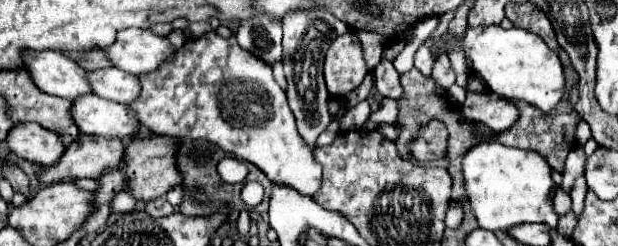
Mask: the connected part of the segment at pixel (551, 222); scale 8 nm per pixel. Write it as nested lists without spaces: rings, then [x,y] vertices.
[[[481,142],[467,150],[463,154],[463,176],[465,176],[465,188],[469,196],[469,204],[473,208],[473,214],[481,228],[485,230],[507,230],[517,224],[547,224],[551,228],[557,228],[559,214],[553,210],[553,178],[551,178],[551,166],[535,150],[523,150],[523,148],[509,148],[499,142]]]

